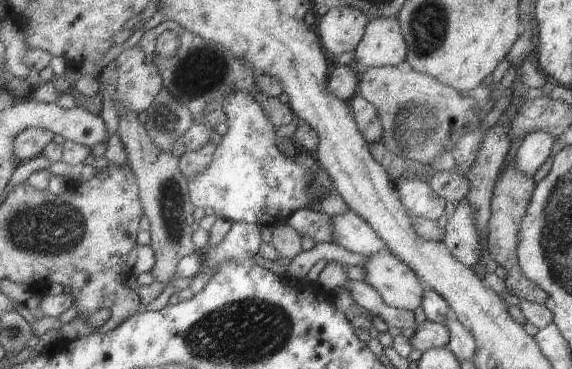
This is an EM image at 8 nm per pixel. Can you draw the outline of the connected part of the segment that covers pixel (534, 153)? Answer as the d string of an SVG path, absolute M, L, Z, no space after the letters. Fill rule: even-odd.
M543 130L527 134L515 154L515 168L521 170L521 174L534 175L551 156L553 140L555 137Z

